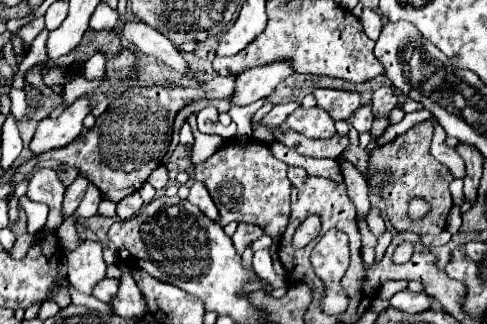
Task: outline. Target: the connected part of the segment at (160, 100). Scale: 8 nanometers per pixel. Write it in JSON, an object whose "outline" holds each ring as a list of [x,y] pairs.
{"outline":[[[227,74],[227,76],[215,76],[213,80],[209,80],[205,84],[205,88],[163,88],[163,86],[151,86],[151,88],[143,88],[143,86],[133,86],[127,88],[123,94],[117,94],[115,100],[111,100],[109,108],[105,110],[105,114],[101,114],[95,122],[95,128],[91,128],[85,134],[77,136],[77,140],[69,142],[69,146],[65,148],[53,148],[41,156],[35,156],[31,162],[39,164],[41,160],[59,160],[67,166],[75,164],[79,172],[87,174],[89,180],[101,190],[103,198],[109,198],[113,202],[121,202],[125,196],[137,192],[145,180],[149,178],[149,174],[161,164],[163,156],[169,150],[169,138],[171,138],[171,130],[173,130],[173,118],[175,114],[183,108],[183,104],[195,100],[195,98],[231,98],[235,92],[235,82],[237,82],[237,74]]]}

